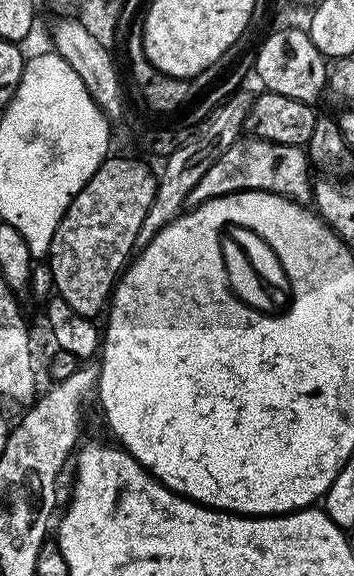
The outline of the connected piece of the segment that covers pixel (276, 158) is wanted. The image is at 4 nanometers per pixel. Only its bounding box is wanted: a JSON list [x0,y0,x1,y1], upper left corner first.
[184,134,314,210]

